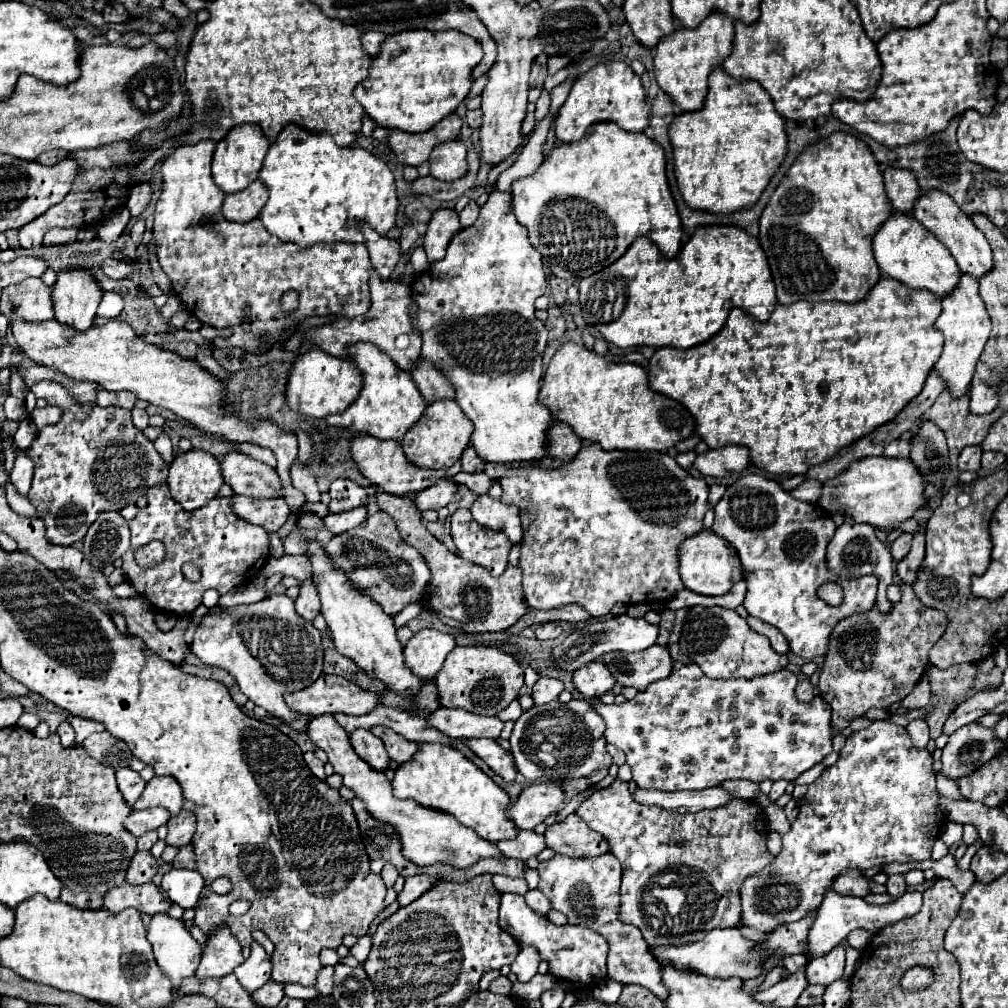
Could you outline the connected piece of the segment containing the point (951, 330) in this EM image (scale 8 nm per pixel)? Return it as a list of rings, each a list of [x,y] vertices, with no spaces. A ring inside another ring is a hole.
[[[963,275],[961,285],[957,285],[957,289],[949,297],[945,297],[943,313],[935,321],[935,327],[945,335],[945,347],[943,347],[939,361],[935,363],[935,371],[939,373],[939,377],[945,383],[945,389],[953,397],[963,397],[967,393],[969,383],[975,373],[975,365],[977,365],[981,351],[991,333],[991,319],[985,311],[985,305],[981,301],[977,289],[979,289],[977,279]]]

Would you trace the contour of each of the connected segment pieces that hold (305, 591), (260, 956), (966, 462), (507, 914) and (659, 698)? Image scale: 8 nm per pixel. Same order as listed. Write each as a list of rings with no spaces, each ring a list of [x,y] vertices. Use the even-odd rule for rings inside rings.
[[[305,581],[301,583],[301,593],[295,601],[297,613],[305,619],[305,621],[313,621],[319,613],[321,613],[321,601],[319,601],[319,593],[315,589],[313,583]]]
[[[255,941],[255,947],[251,949],[251,957],[235,969],[235,975],[245,985],[245,989],[257,991],[271,979],[271,971],[273,971],[271,957],[265,953],[263,945]]]
[[[967,447],[958,458],[958,469],[963,471],[978,471],[981,468],[981,457],[983,451],[981,447]]]
[[[505,893],[501,897],[501,907],[499,907],[499,925],[505,929],[513,939],[525,947],[525,945],[535,945],[539,949],[539,955],[543,961],[549,963],[549,973],[559,979],[567,979],[573,983],[599,983],[593,979],[605,979],[607,977],[607,941],[595,933],[589,927],[583,925],[565,925],[557,927],[551,921],[537,917],[525,903],[521,895]]]
[[[683,665],[667,679],[653,681],[643,693],[637,693],[631,701],[621,705],[595,703],[593,709],[601,713],[607,723],[607,743],[619,747],[627,755],[627,763],[633,773],[633,781],[641,789],[701,791],[707,787],[719,787],[727,779],[749,781],[795,781],[801,773],[821,763],[833,751],[831,735],[831,709],[821,697],[803,703],[795,697],[797,675],[789,669],[781,669],[769,675],[757,675],[753,679],[711,679],[699,665]]]

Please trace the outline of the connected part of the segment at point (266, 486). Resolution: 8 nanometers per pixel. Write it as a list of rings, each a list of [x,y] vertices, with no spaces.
[[[229,451],[221,465],[223,481],[237,493],[249,497],[273,497],[281,495],[281,481],[275,469],[255,461],[249,455]]]

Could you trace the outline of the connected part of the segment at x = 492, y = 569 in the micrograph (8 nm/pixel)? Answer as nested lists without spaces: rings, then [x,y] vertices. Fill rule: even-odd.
[[[457,509],[451,515],[451,537],[459,557],[485,567],[493,577],[499,577],[505,571],[513,543],[505,533],[473,521],[469,509]]]

